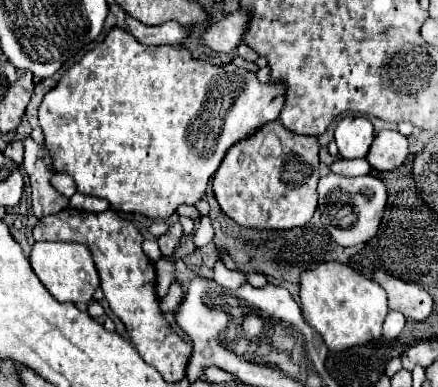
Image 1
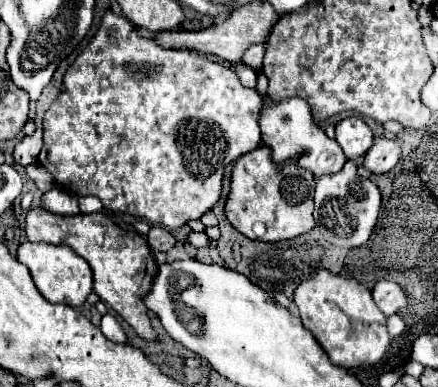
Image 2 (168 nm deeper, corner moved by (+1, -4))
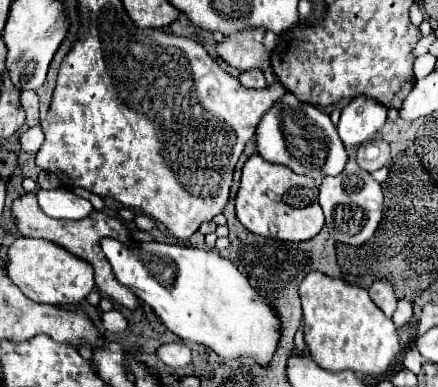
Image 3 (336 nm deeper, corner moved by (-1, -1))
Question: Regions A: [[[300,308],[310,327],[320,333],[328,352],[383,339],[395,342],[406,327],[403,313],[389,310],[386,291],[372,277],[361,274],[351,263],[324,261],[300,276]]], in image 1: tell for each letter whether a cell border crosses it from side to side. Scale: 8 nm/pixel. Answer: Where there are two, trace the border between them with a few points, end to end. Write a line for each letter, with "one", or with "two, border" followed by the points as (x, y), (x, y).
A: two, border (390, 310), (384, 316), (381, 326), (382, 338)

